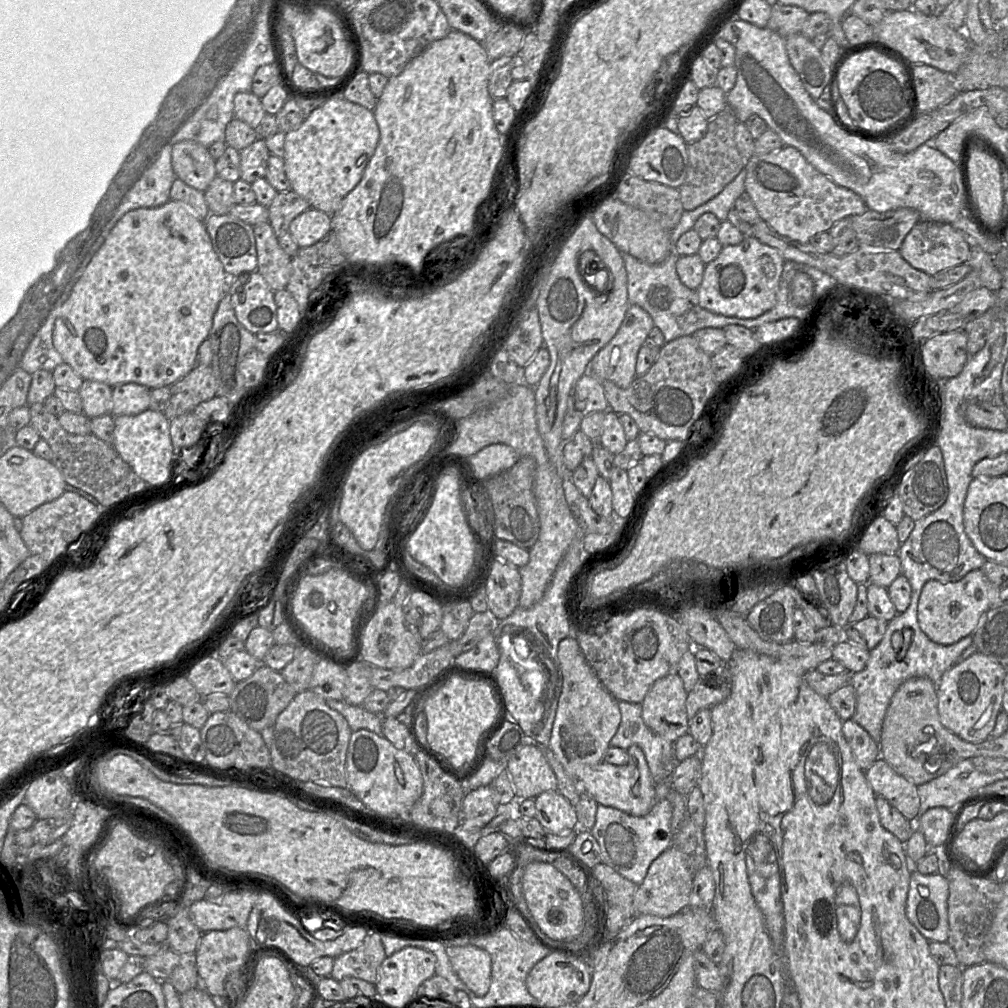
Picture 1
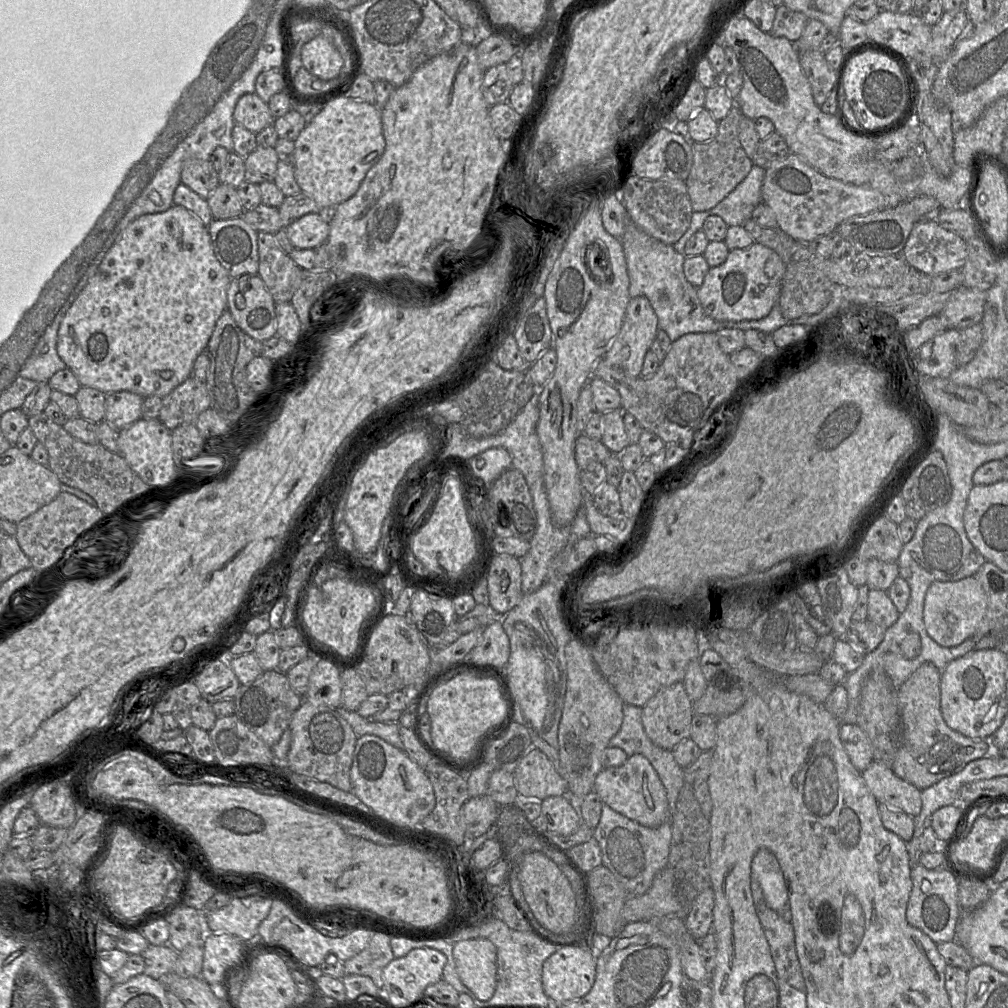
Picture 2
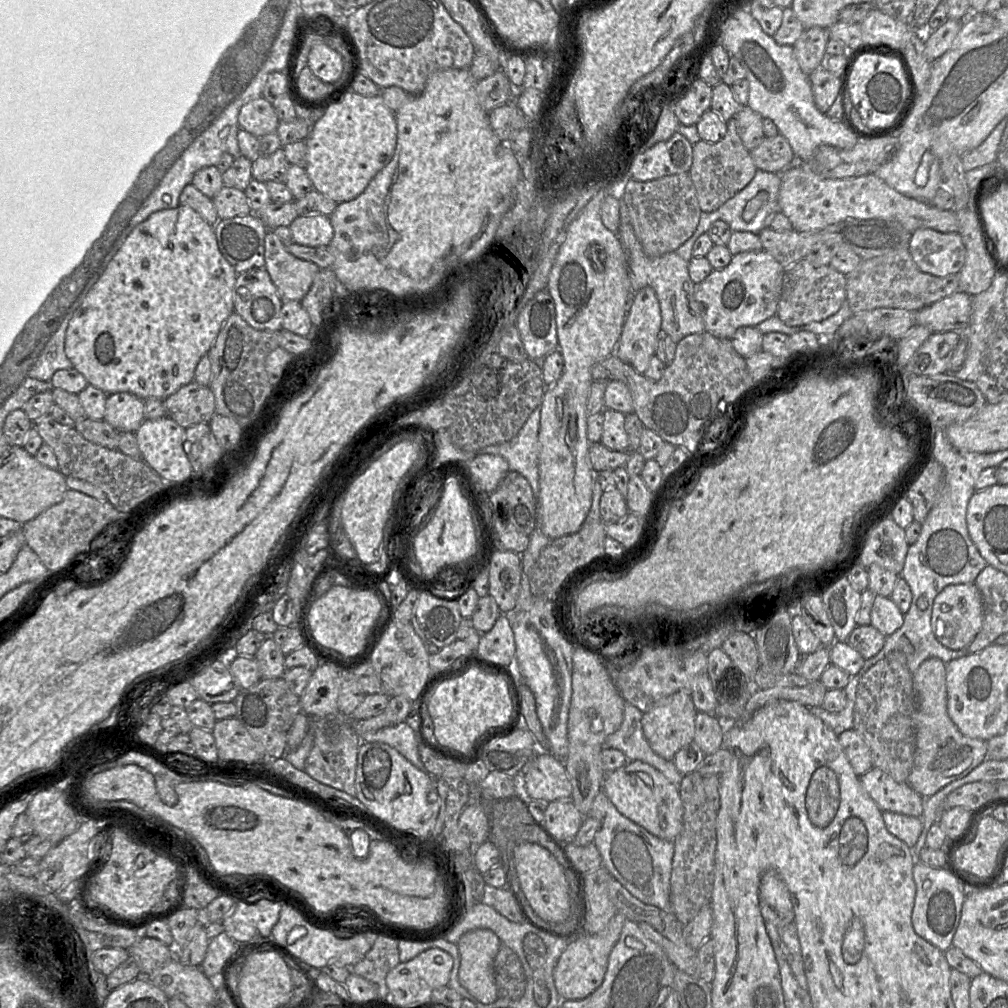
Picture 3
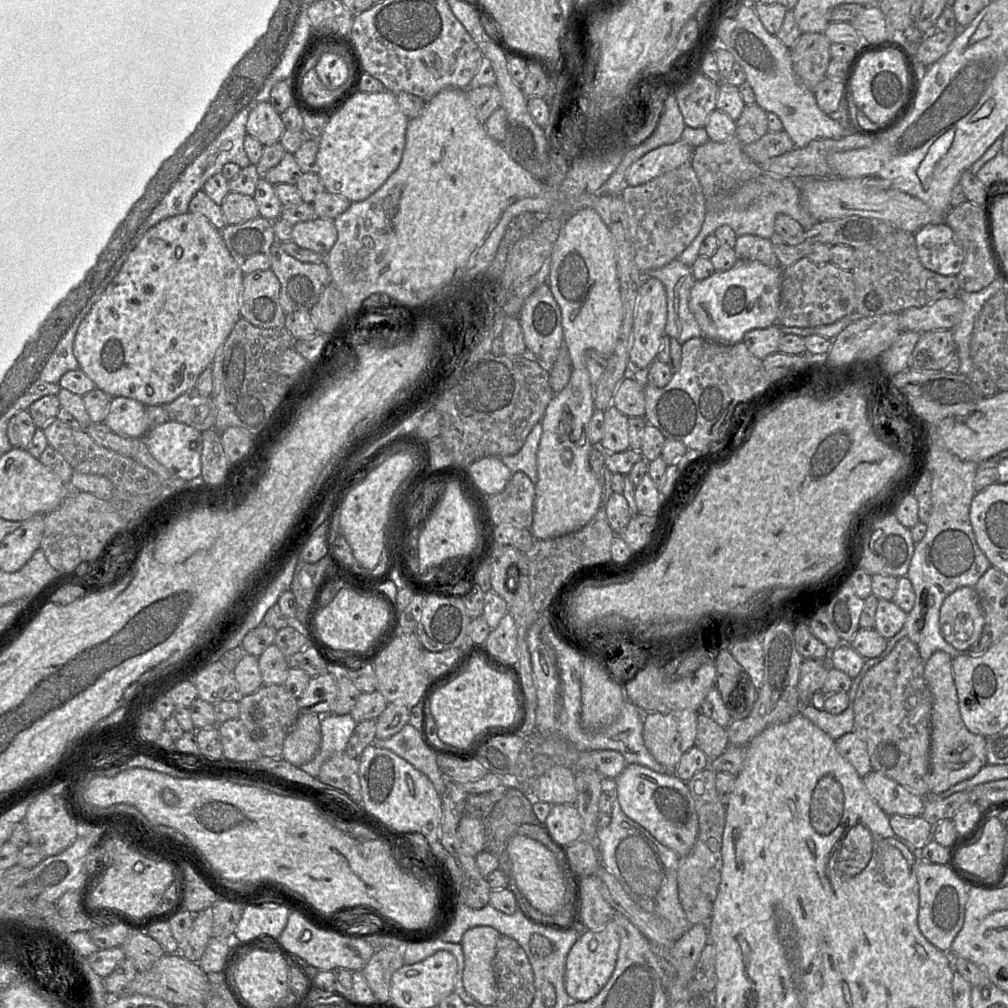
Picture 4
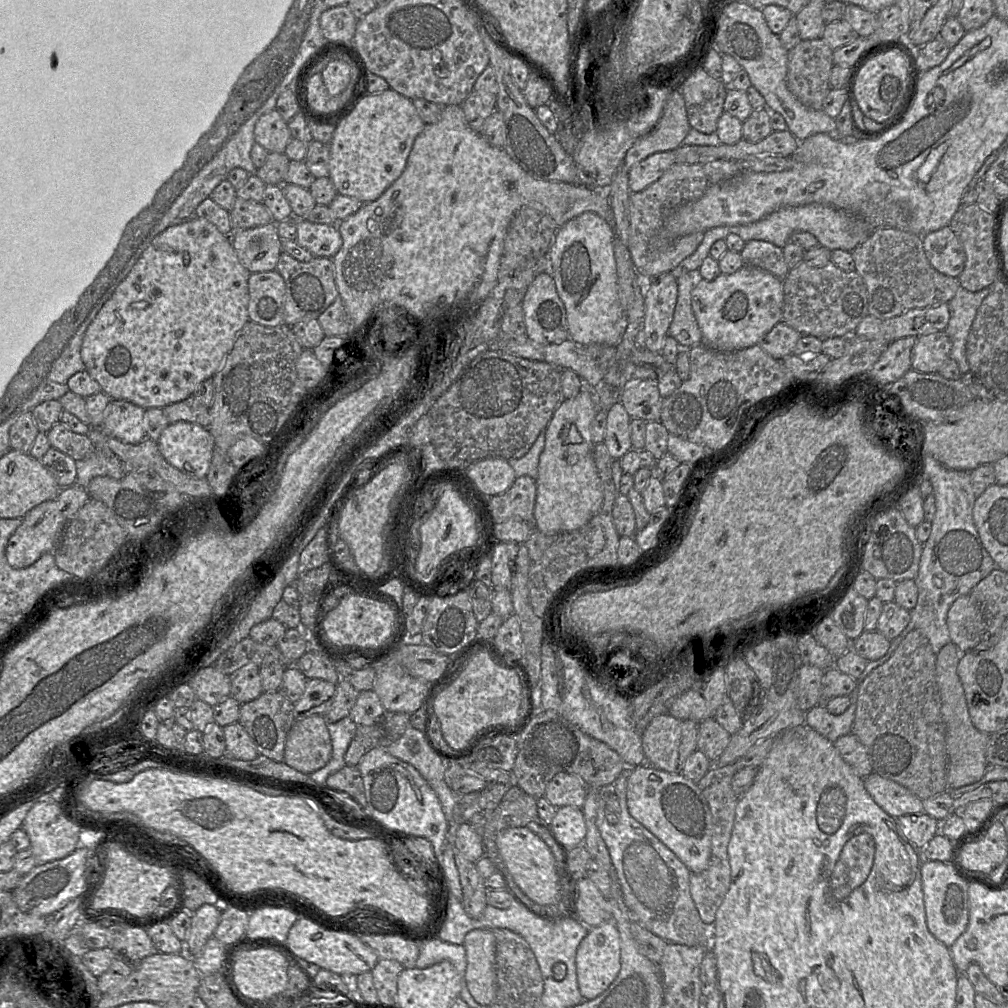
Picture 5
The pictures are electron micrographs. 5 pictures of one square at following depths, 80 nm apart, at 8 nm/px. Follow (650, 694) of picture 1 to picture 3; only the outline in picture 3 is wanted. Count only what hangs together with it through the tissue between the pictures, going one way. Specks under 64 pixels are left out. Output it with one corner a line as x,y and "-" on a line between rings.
678,691
657,702
643,713
641,719
642,730
651,749
665,760
673,761
675,754
693,741
696,715
689,691

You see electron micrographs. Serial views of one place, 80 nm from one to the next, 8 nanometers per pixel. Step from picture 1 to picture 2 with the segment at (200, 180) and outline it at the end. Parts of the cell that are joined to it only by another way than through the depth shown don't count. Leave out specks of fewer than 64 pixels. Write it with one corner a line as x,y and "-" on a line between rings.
197,158
184,161
181,182
204,199
207,199
220,184
218,171
211,160

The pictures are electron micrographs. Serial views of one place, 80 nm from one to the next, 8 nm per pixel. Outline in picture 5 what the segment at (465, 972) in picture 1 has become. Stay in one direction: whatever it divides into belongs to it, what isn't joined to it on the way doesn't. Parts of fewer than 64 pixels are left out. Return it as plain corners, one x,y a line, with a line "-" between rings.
473,929
464,938
466,983
476,1002
489,1006
497,991
496,938
490,929

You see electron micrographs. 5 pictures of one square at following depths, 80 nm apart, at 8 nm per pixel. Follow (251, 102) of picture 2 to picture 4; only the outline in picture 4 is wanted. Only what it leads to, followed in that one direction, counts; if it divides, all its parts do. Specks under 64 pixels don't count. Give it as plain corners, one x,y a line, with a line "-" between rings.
254,100
254,103
248,107
250,111
246,122
246,133
263,146
280,142
286,127
280,114
269,101
255,102

